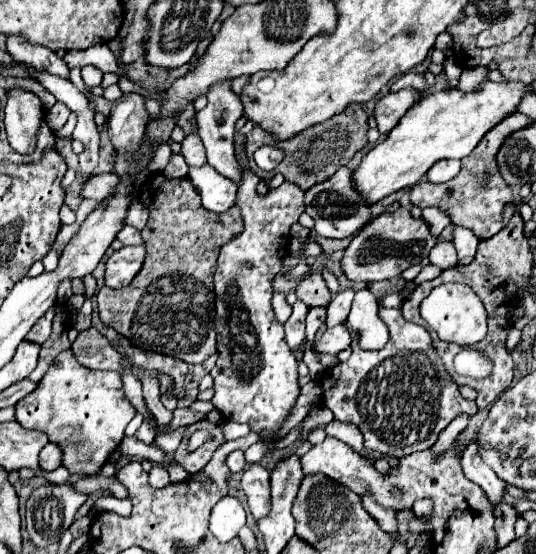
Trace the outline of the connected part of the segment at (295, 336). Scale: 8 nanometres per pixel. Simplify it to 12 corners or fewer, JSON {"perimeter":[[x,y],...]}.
{"perimeter":[[302,300],[284,324],[286,340],[292,350],[304,342],[308,306]]}

